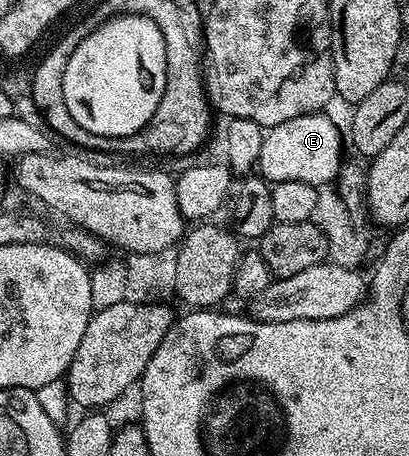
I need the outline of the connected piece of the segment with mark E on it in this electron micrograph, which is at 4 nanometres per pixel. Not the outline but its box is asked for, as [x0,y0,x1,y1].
[257,113,345,187]

